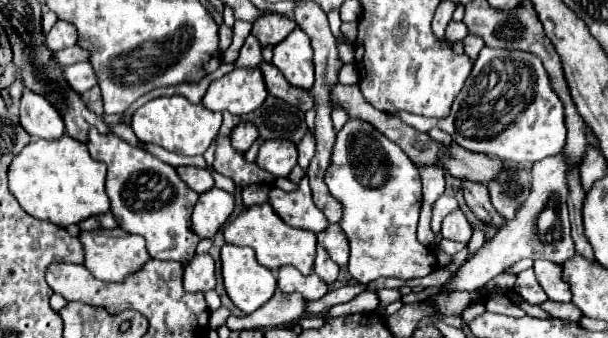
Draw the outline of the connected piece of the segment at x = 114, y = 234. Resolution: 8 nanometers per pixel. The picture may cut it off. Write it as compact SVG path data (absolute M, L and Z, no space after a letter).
M113 228L113 230L89 230L89 232L81 232L79 234L79 242L83 244L83 254L85 254L85 262L83 266L97 278L97 280L105 280L105 282L121 282L127 274L133 274L135 270L139 270L147 260L147 248L145 248L145 240L141 236L123 232L121 228Z

